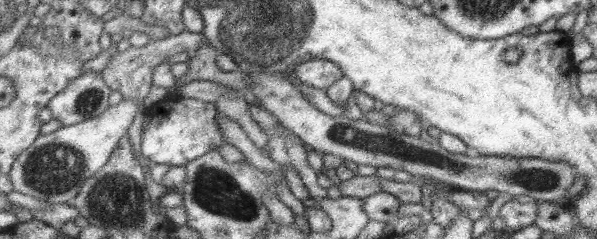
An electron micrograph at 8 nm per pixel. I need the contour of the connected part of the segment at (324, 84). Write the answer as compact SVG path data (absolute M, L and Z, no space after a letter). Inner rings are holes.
M317 58L300 64L293 77L298 83L305 83L319 90L328 90L344 77L344 70L333 61Z

